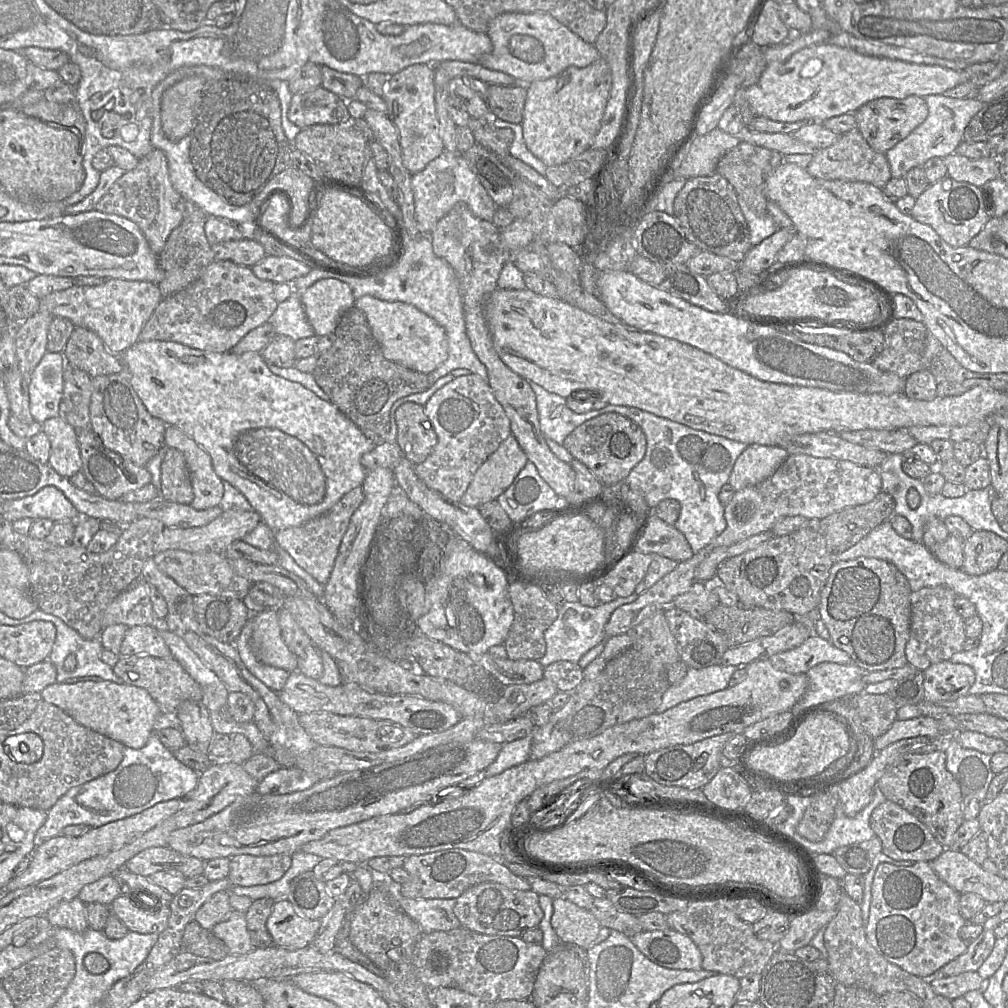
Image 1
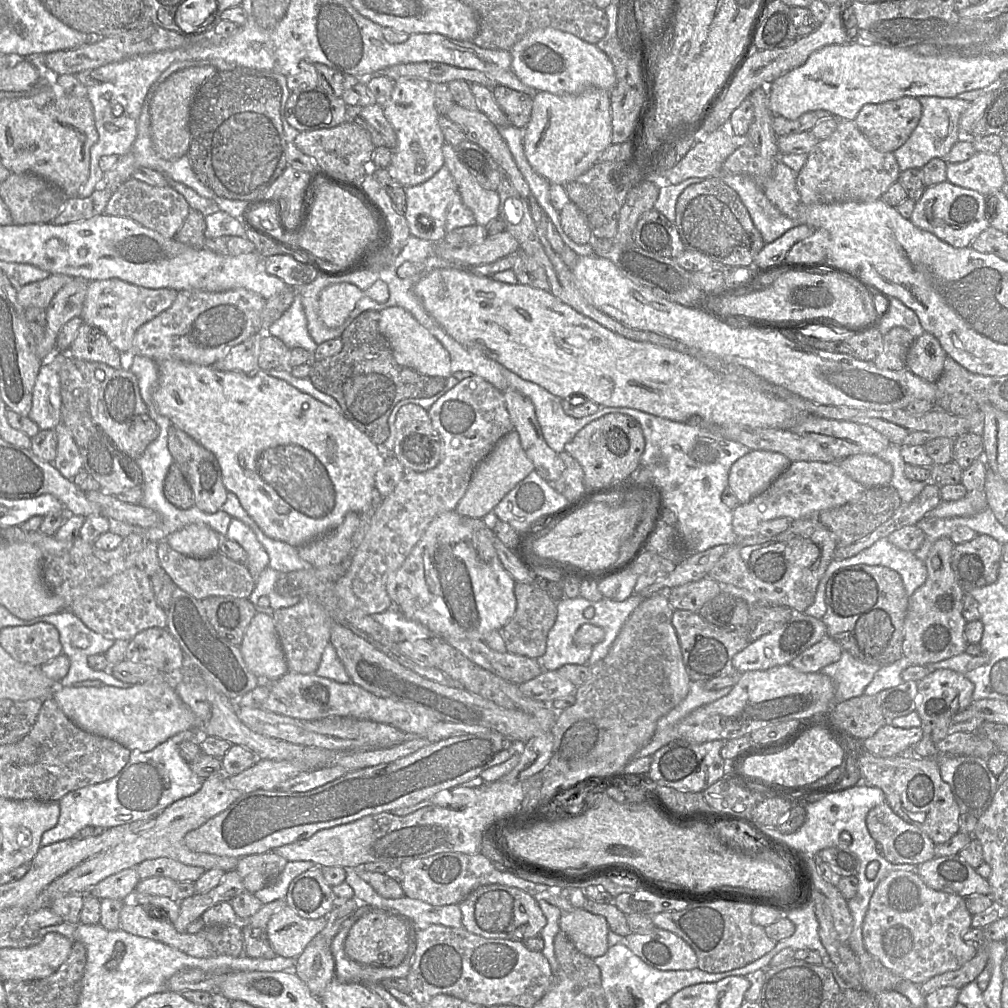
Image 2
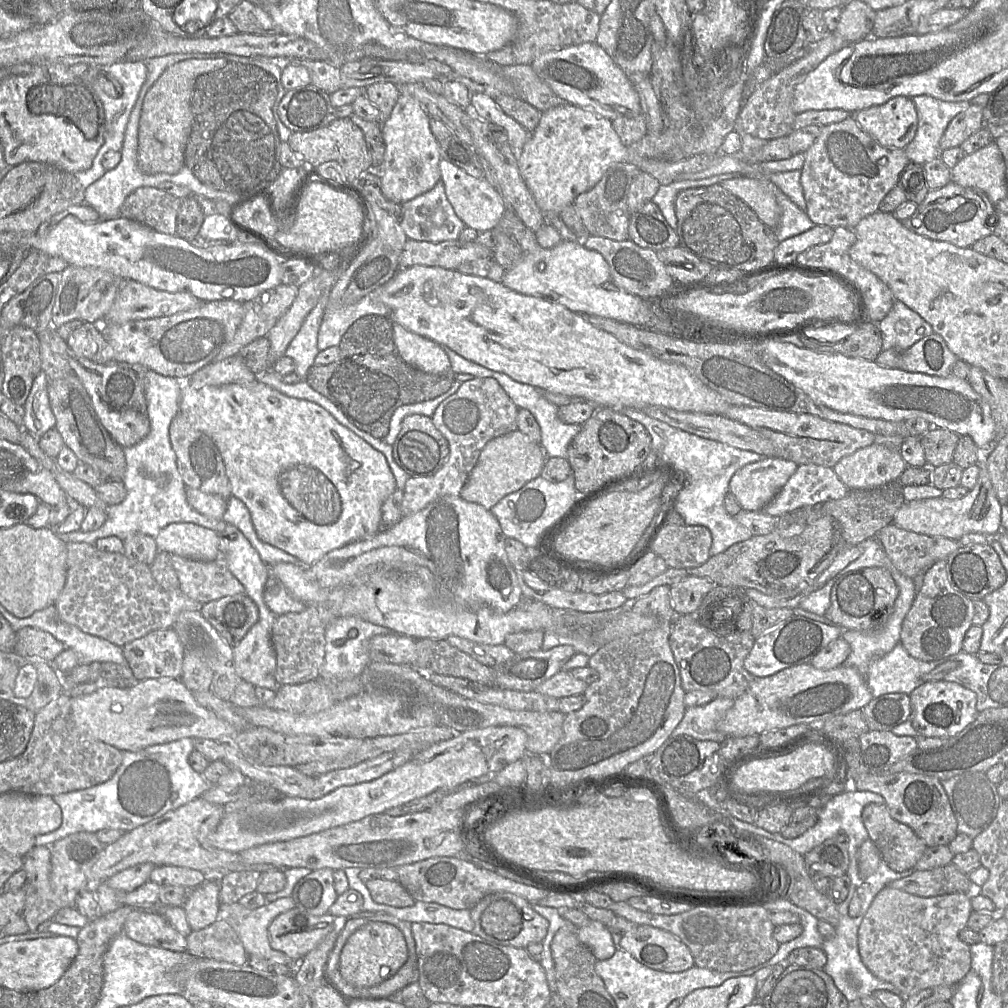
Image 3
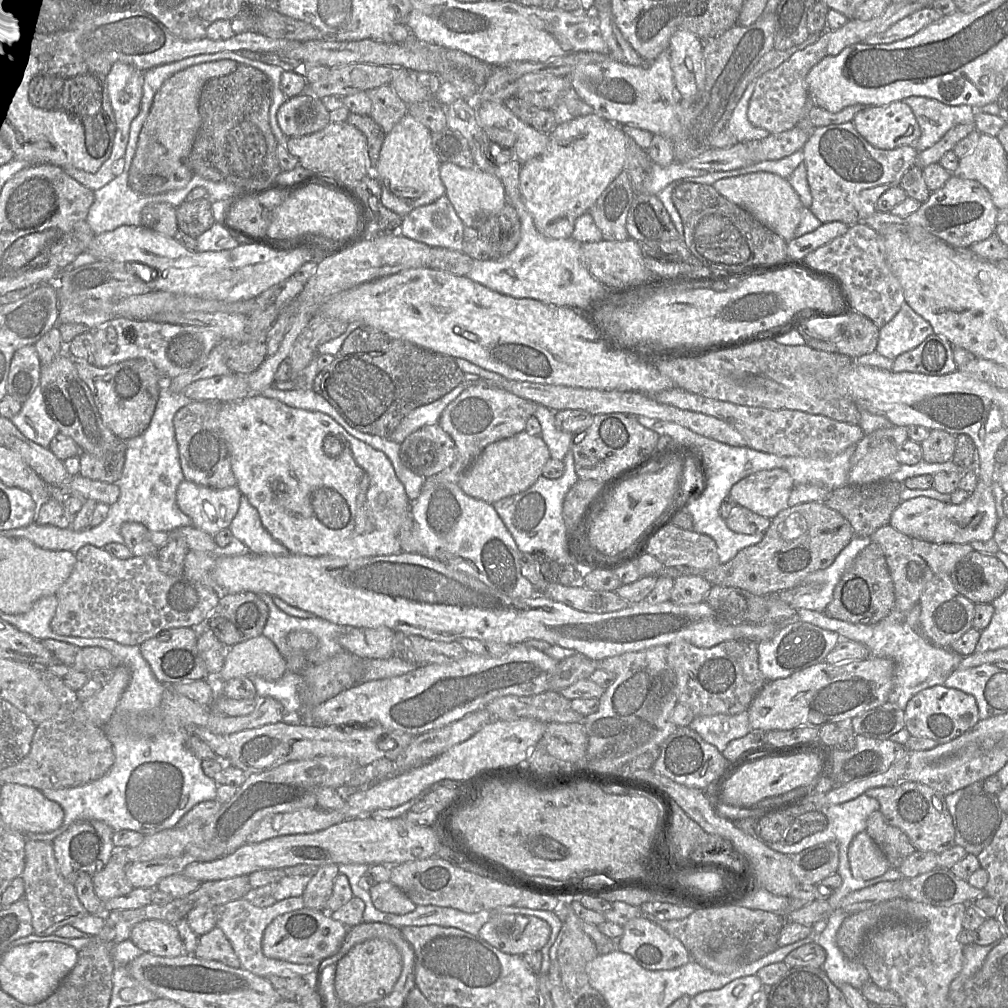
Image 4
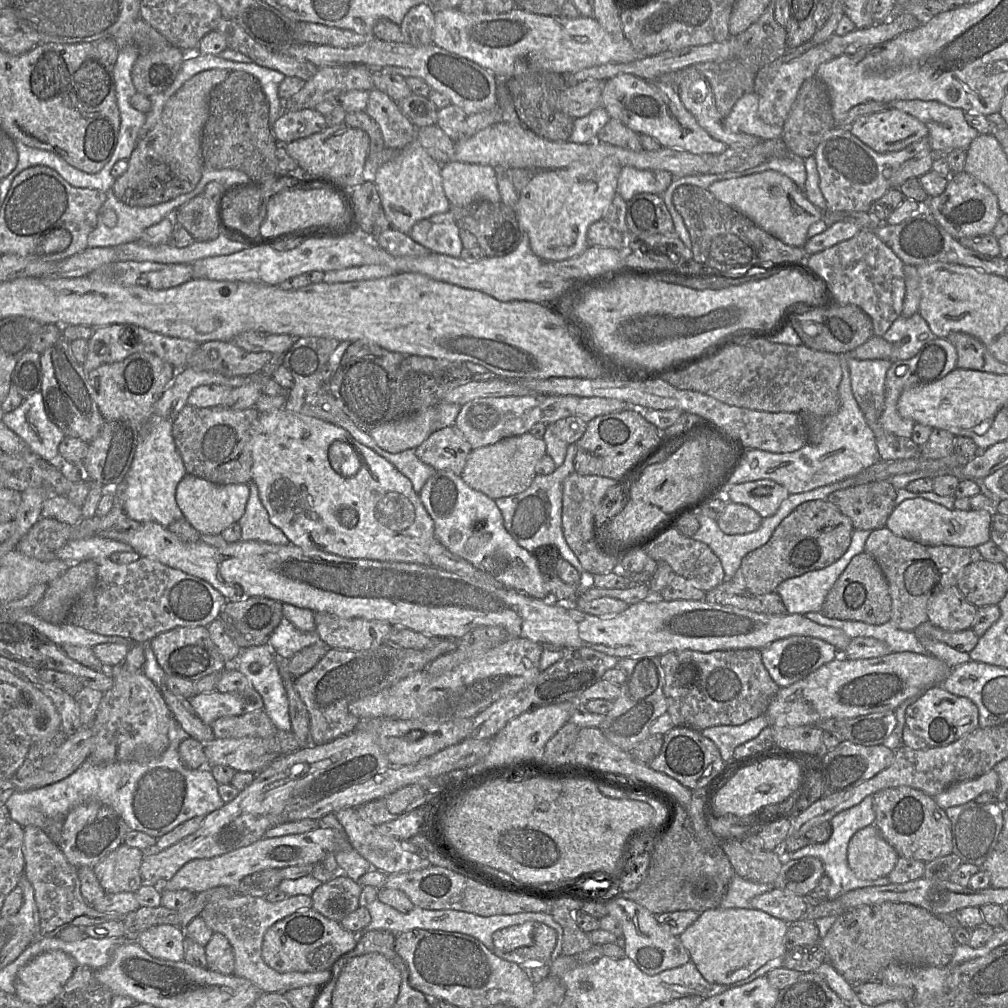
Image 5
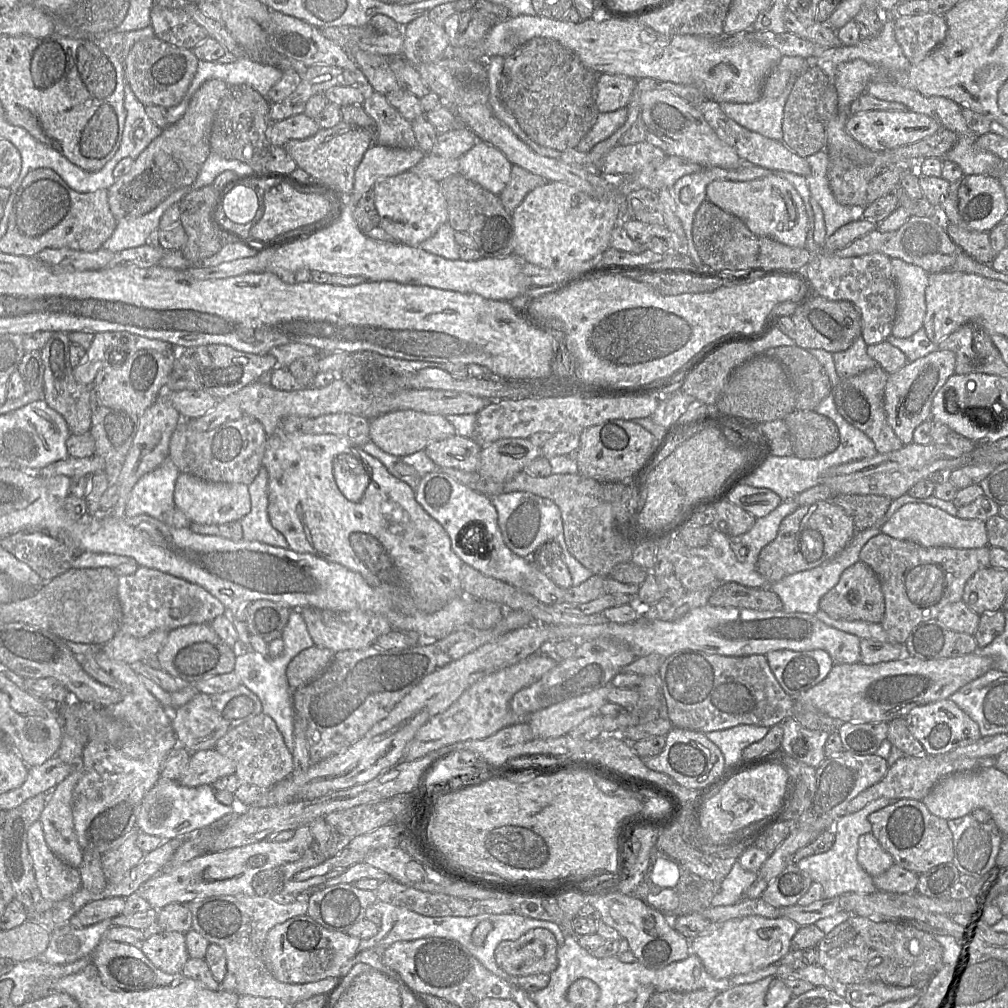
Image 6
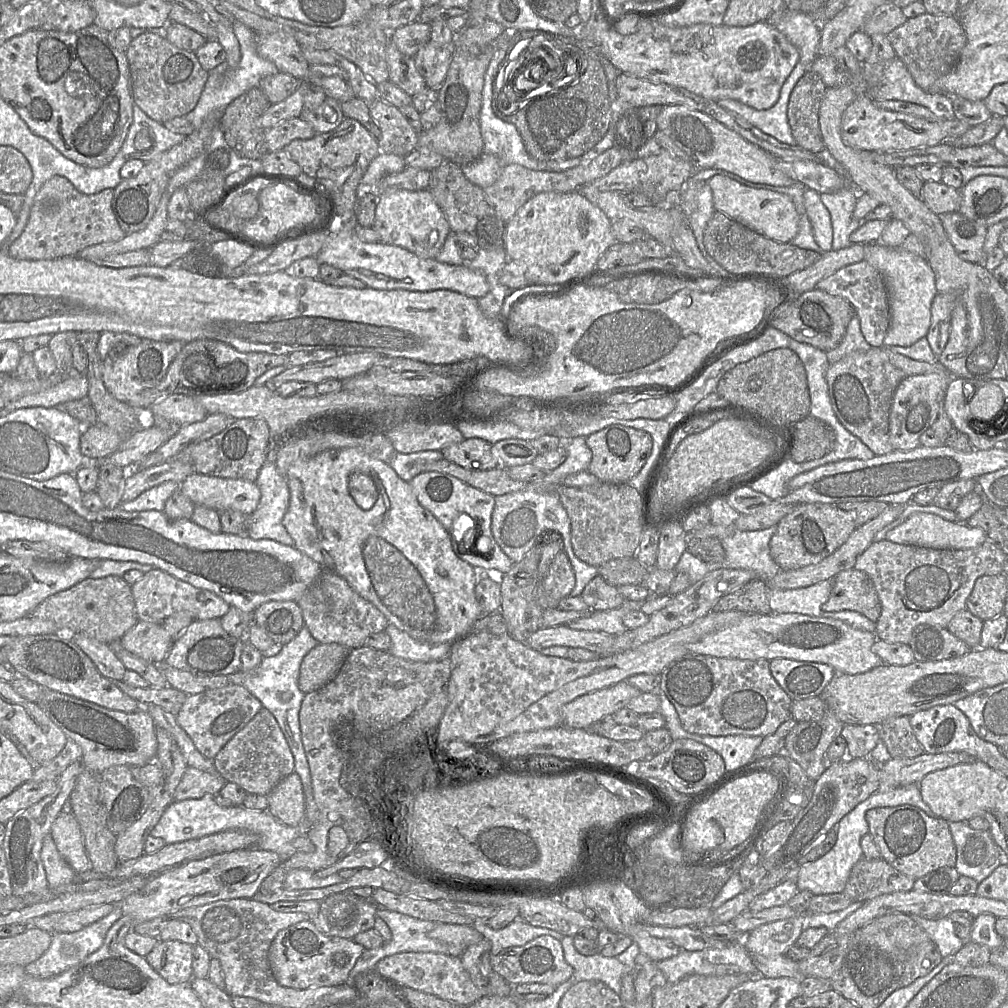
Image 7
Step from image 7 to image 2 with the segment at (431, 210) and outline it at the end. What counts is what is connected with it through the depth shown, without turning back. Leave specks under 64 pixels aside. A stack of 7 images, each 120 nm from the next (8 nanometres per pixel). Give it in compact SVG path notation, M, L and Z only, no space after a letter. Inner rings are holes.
M420 79L395 81L390 100L383 107L386 119L392 125L397 144L392 150L388 167L392 177L404 188L424 183L445 164L443 156L444 135L440 129L439 113L434 104L431 83Z

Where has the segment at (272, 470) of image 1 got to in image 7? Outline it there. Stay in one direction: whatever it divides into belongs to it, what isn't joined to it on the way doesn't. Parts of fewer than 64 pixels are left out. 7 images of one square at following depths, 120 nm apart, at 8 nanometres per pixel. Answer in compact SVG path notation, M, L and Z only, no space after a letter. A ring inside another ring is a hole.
M346 447L324 451L311 458L296 461L289 467L286 480L290 499L283 517L283 525L294 540L294 547L318 562L324 570L333 571L343 577L360 596L375 605L390 624L394 624L417 641L429 644L453 644L472 632L474 622L484 613L475 597L479 571L454 553L449 533L438 519L418 502L410 482L401 479L388 463L373 458L357 448Z

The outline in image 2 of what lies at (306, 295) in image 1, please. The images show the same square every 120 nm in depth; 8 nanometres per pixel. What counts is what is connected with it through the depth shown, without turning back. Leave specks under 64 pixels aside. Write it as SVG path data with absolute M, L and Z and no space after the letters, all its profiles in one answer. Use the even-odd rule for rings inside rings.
M350 283L332 284L325 287L319 296L318 315L328 328L341 326L353 309L363 292Z

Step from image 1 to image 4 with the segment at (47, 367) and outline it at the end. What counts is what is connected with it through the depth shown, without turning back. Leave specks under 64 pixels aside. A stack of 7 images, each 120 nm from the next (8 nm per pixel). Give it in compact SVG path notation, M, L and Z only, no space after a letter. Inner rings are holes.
M40 384L10 420L24 436L46 448L49 448L52 438L59 432L46 411Z

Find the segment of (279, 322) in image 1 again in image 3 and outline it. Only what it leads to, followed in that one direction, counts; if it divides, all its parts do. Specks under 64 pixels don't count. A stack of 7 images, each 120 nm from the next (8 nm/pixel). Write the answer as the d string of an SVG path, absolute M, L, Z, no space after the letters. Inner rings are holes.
M321 296L317 305L305 318L299 332L290 342L285 355L295 362L295 373L305 380L319 353L317 339L329 296Z

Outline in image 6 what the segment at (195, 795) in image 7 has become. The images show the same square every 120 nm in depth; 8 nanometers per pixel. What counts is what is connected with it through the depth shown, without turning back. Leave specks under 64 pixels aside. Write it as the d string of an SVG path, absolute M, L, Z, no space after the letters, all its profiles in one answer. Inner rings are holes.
M215 748L191 754L185 774L179 782L187 787L212 785L216 780L235 774L235 763Z

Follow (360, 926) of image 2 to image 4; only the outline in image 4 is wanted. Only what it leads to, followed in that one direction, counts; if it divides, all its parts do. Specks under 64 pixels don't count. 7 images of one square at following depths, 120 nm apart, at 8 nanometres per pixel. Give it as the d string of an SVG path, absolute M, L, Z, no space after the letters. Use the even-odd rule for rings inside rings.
M371 939L352 947L336 963L334 988L337 996L350 1005L381 1000L391 993L402 971L402 957L397 947L385 940Z

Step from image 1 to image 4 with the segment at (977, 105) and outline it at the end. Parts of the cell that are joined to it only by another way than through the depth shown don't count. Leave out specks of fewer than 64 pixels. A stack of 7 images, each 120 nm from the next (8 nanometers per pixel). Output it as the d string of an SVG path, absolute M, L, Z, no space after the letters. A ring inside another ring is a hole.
M910 96L903 101L912 109L920 126L921 134L914 145L919 152L932 147L953 126L974 123L974 113L977 111L970 105L950 106L923 96Z

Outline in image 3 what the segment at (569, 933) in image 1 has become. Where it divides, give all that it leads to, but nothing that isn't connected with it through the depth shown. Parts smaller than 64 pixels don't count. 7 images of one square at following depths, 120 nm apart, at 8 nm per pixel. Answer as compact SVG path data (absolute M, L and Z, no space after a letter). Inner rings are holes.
M591 920L587 925L578 927L577 936L591 950L596 960L610 959L617 950L611 930L599 921Z

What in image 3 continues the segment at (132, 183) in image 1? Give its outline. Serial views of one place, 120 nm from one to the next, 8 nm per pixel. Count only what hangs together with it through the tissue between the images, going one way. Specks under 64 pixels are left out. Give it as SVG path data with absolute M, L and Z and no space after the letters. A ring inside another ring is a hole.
M140 187L125 199L120 216L161 233L176 235L181 199L155 187Z

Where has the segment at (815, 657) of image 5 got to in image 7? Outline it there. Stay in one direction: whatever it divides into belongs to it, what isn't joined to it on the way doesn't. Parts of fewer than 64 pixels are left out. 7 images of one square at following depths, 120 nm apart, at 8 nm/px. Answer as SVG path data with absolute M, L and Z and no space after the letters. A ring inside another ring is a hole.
M785 658L770 660L769 669L792 700L819 696L837 673L827 664Z

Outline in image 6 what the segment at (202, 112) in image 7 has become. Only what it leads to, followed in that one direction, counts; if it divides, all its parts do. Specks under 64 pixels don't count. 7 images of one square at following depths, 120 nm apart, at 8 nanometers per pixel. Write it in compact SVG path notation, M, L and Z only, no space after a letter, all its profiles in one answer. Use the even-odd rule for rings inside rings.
M241 57L227 64L199 60L197 71L183 100L178 105L167 109L167 122L171 125L184 115L191 98L207 80L220 79L228 86L248 85L268 99L271 87L282 76L281 69L255 62L248 57Z

